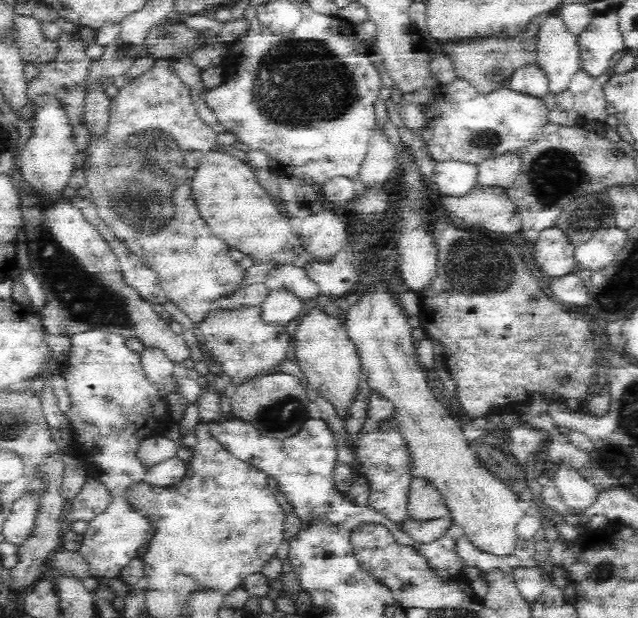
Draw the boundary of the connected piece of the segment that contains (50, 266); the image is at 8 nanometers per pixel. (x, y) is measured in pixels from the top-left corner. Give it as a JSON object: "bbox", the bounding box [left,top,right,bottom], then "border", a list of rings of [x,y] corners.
{"bbox":[18,186,189,363],"border":[[[26,186],[18,190],[21,201],[23,228],[27,236],[29,271],[36,275],[45,294],[45,304],[38,311],[42,319],[45,333],[50,335],[72,336],[88,331],[100,330],[112,334],[120,334],[126,339],[140,338],[144,348],[160,347],[174,363],[183,363],[189,358],[189,348],[183,336],[176,335],[169,320],[162,319],[154,310],[150,301],[144,300],[132,286],[124,280],[117,256],[100,233],[85,219],[85,216],[67,199],[62,198],[56,205],[46,208],[44,212],[38,204],[34,193]]]}

